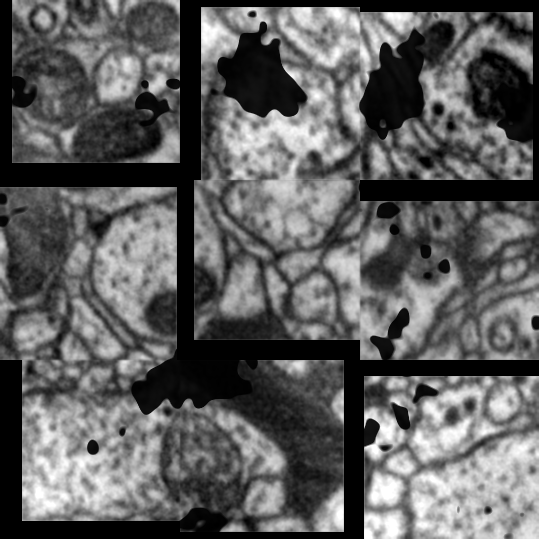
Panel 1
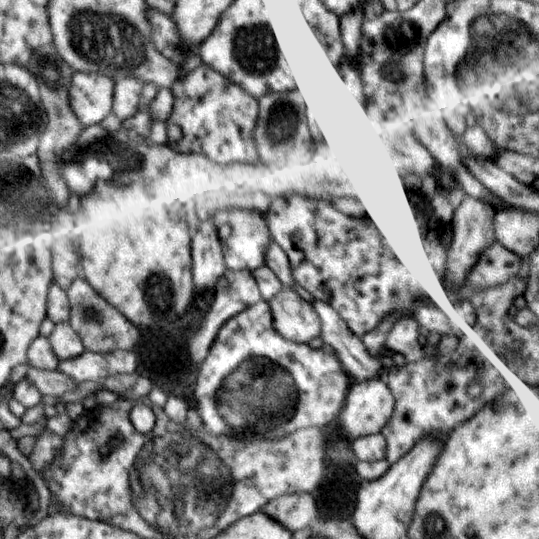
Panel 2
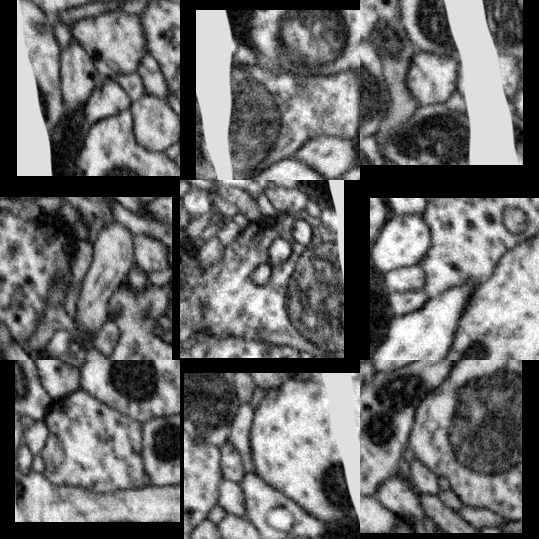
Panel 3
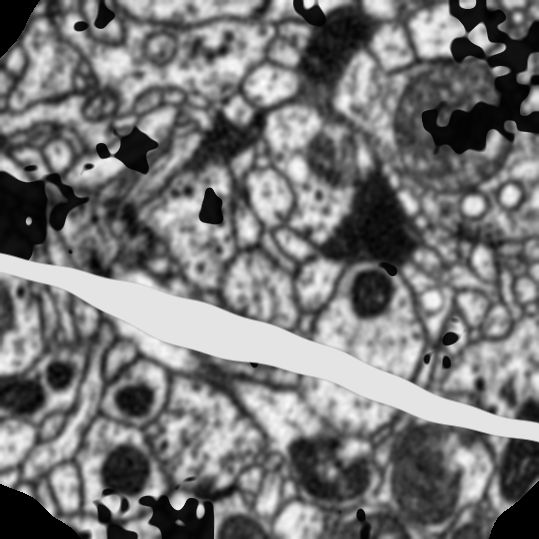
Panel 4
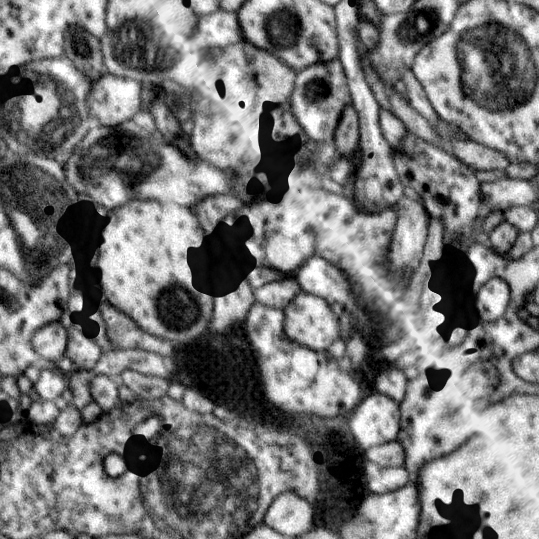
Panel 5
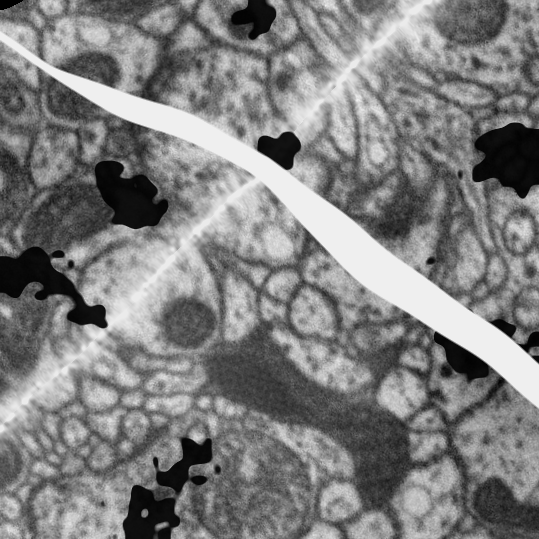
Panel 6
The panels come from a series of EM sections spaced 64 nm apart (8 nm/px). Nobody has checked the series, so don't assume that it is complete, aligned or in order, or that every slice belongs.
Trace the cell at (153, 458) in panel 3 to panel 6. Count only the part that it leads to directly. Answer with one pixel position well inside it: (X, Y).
(298, 82)

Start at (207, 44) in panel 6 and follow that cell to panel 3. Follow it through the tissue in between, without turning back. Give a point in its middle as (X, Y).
(60, 380)

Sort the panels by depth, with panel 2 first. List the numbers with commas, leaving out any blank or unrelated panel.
2, 3, 4, 5, 6, 1

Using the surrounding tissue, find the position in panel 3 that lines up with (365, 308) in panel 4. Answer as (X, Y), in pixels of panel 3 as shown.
(339, 474)

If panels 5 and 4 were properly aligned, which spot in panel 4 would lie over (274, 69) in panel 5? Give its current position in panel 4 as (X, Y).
(150, 439)

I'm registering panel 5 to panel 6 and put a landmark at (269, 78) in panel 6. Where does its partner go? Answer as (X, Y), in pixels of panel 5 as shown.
(303, 84)

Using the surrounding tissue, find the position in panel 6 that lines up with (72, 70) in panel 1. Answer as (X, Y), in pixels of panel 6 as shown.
(6, 164)

